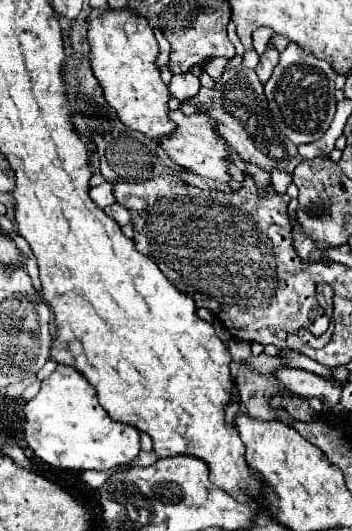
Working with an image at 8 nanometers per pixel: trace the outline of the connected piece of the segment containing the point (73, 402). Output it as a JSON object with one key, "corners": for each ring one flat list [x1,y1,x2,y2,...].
{"corners":[[57,366,55,372,43,380,39,394,29,400,25,412,25,440,33,452,47,464,61,470,109,470,119,464,129,464,139,454,139,432,131,424,117,424,99,406,93,386,81,372,69,366]]}

